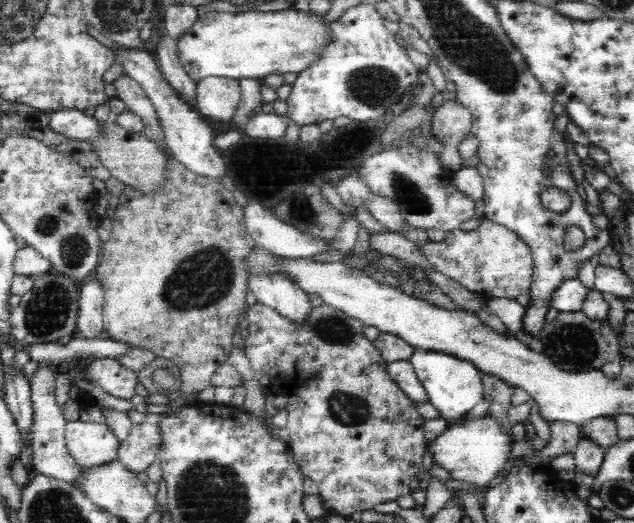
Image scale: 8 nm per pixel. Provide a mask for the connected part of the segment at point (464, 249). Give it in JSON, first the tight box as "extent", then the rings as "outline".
{"extent":[418,218,532,300],"outline":[[[485,218],[475,230],[457,228],[447,231],[443,240],[427,240],[419,244],[418,249],[434,271],[448,276],[482,299],[515,300],[531,290],[532,256],[529,247],[516,232]]]}

